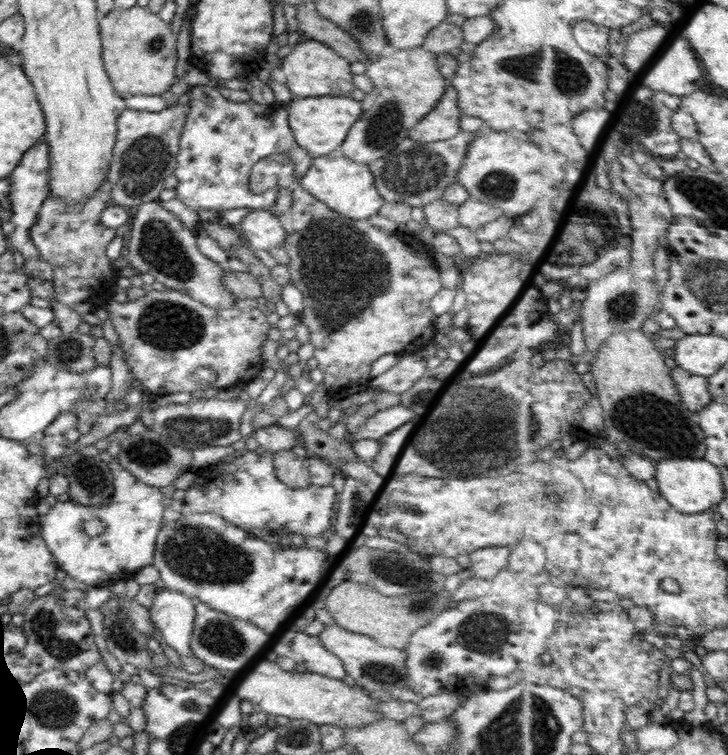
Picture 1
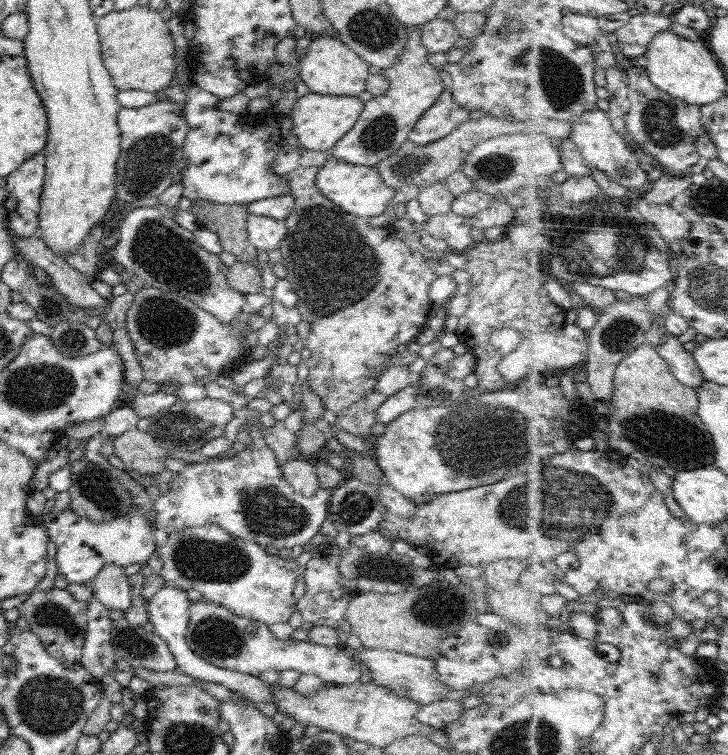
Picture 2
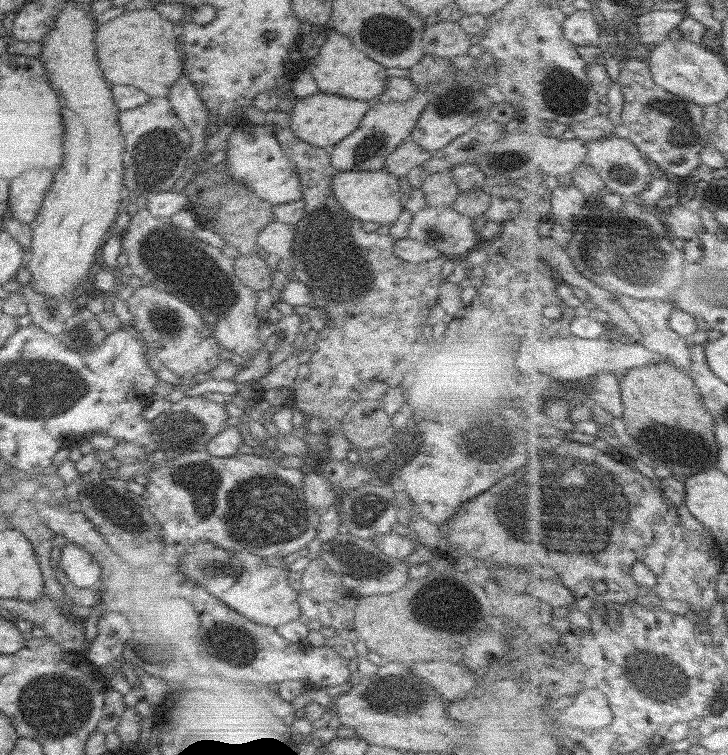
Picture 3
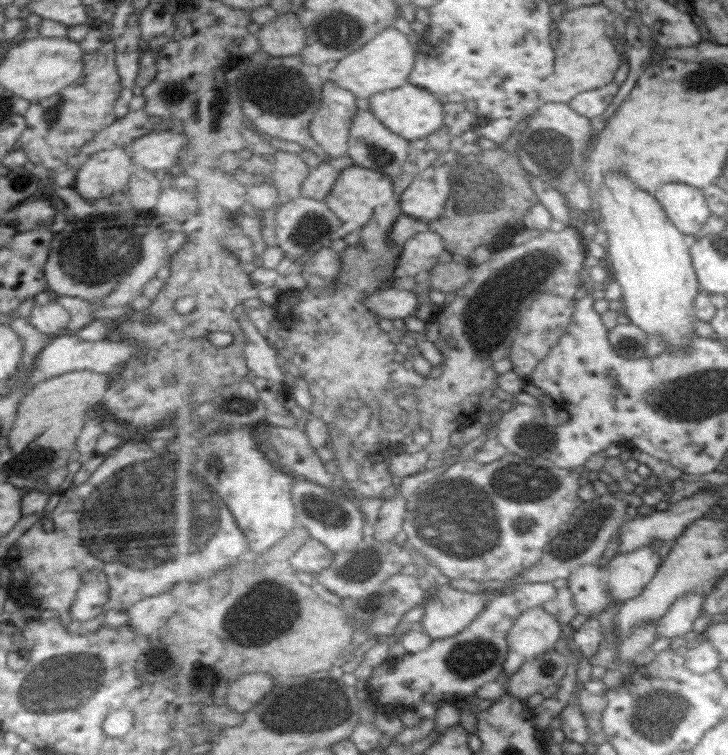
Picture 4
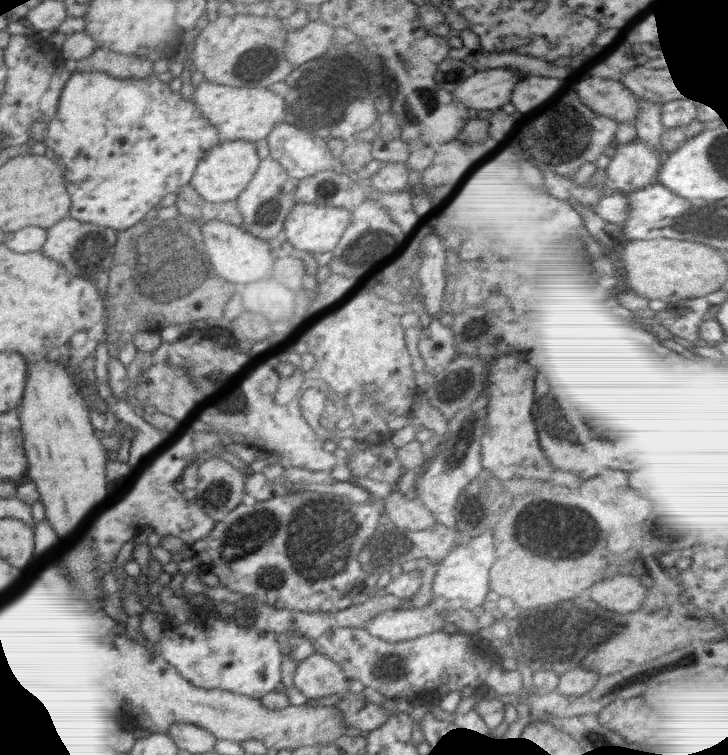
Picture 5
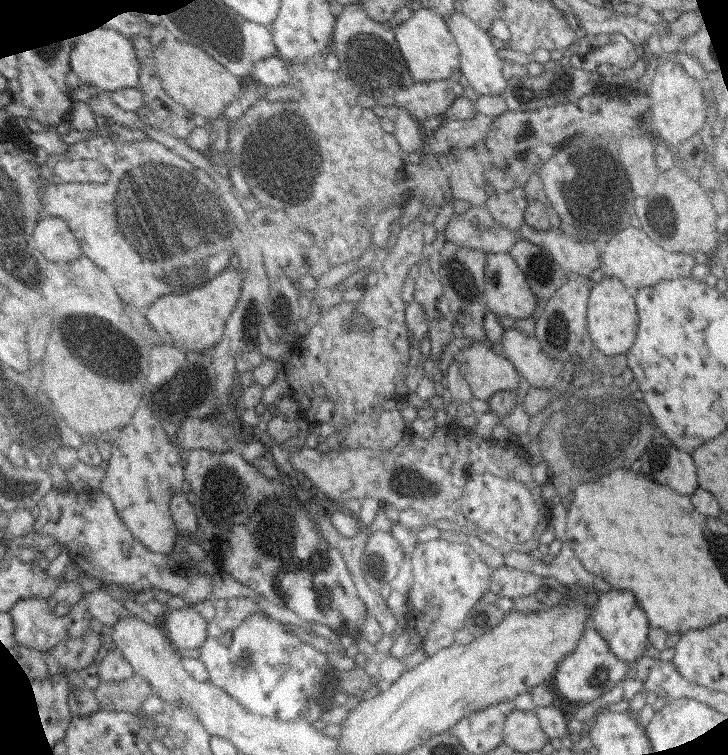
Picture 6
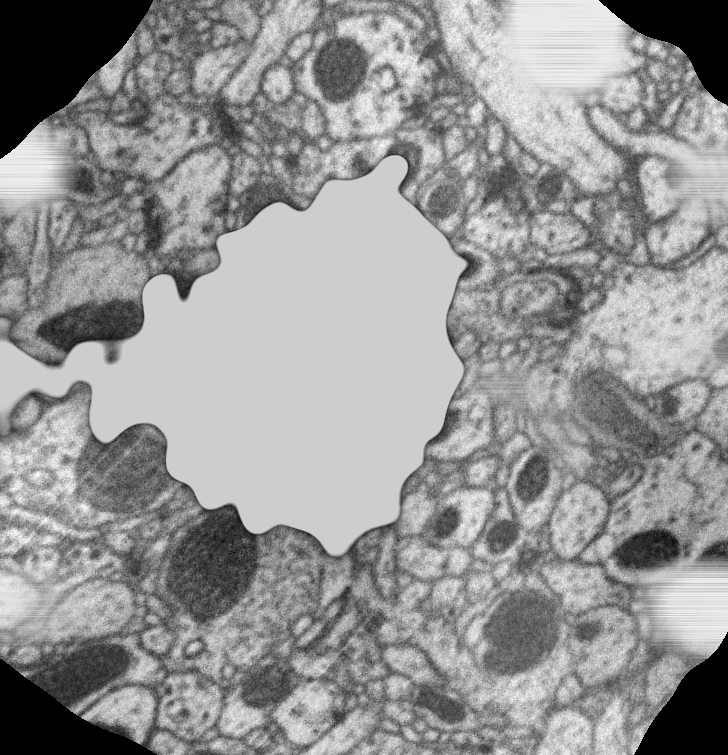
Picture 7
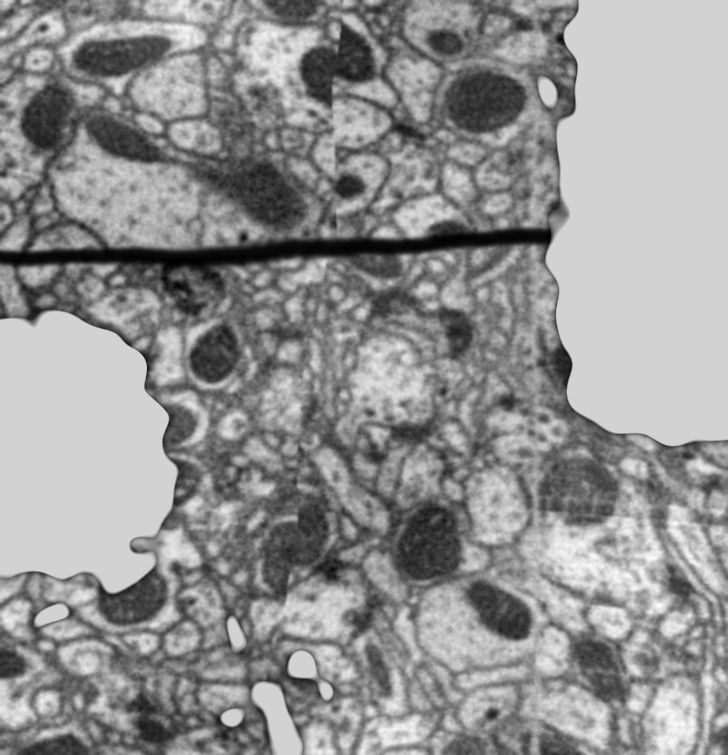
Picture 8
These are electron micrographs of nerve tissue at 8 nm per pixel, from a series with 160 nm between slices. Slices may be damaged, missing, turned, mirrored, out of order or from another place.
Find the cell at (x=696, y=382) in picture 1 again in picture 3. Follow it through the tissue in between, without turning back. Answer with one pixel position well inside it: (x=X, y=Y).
(x=654, y=316)

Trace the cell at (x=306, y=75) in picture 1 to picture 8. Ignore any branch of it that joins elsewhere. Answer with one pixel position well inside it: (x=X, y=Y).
(x=416, y=78)

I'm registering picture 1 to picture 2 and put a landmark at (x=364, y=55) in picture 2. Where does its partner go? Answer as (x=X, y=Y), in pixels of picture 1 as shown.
(x=367, y=57)

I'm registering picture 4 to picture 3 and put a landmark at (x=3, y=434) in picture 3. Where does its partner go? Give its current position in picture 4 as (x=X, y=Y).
(x=714, y=442)

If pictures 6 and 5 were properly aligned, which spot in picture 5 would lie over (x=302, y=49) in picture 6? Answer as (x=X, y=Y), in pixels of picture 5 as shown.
(x=628, y=174)

